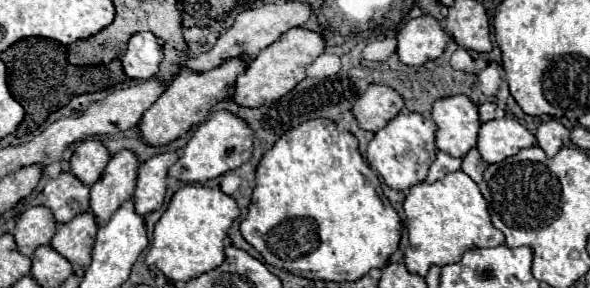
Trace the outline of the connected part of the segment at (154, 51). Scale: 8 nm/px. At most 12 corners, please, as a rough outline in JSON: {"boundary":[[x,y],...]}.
{"boundary":[[136,33],[122,57],[130,79],[152,79],[162,47],[152,33]]}

